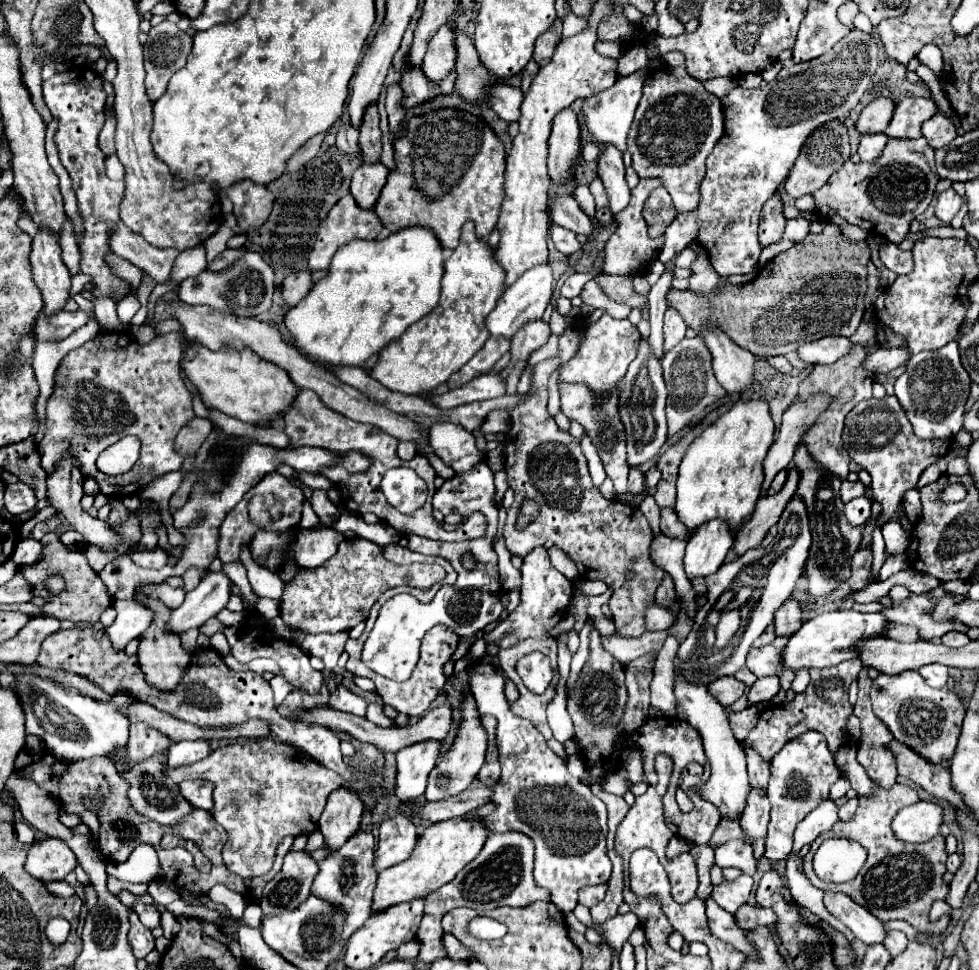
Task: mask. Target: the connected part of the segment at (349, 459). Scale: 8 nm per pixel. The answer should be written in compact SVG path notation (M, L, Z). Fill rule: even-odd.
M348 452L344 458L344 466L348 472L362 472L368 468L368 460L360 452Z

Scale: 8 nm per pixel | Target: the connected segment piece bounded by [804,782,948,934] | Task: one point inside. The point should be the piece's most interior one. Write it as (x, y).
(901, 881)

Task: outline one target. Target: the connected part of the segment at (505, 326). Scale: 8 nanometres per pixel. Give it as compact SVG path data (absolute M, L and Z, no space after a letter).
M538 264L536 268L530 268L528 272L524 272L524 276L520 276L516 280L516 284L506 288L506 292L498 300L496 308L488 314L486 328L490 330L492 336L508 336L508 338L512 338L514 332L520 326L524 326L526 322L542 318L546 306L552 300L552 294L554 294L554 274L552 274L550 264Z

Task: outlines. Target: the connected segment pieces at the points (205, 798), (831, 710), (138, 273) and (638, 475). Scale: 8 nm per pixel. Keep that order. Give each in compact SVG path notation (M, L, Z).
M188 780L180 784L182 796L196 808L202 810L212 810L212 782L208 780Z
M854 658L844 664L838 664L834 668L810 668L810 684L804 694L796 694L796 698L782 706L766 706L758 718L758 724L748 734L744 744L754 746L764 758L772 758L788 740L804 734L806 730L818 730L826 736L828 746L832 752L836 752L842 744L848 742L848 738L838 738L844 734L844 720L852 714L852 706L848 702L848 688L854 680L858 680L858 672L862 670L862 660Z
M108 256L108 264L112 264L112 268L116 270L116 274L120 274L124 280L128 280L132 284L132 288L140 288L144 272L140 268L136 268L134 264L130 264L128 260L116 258L116 256Z
M632 468L630 470L628 492L632 492L632 494L642 494L644 492L644 474L638 468Z

